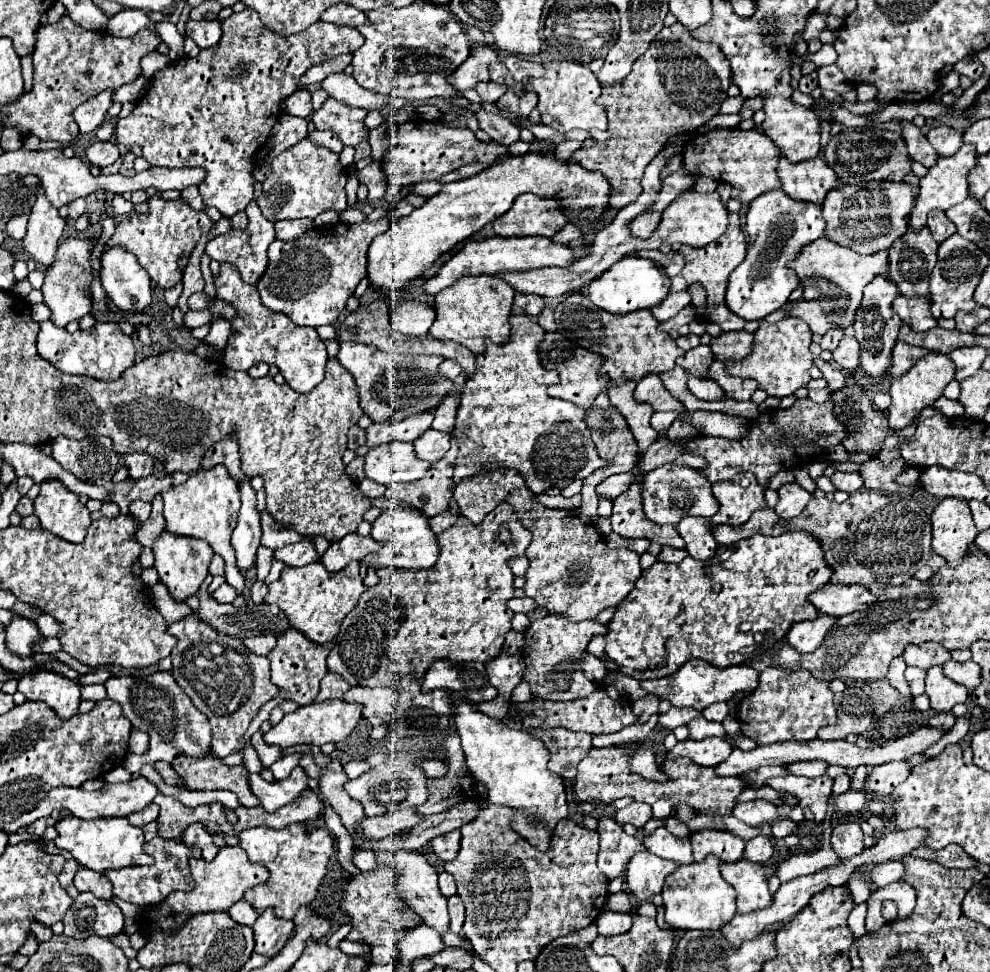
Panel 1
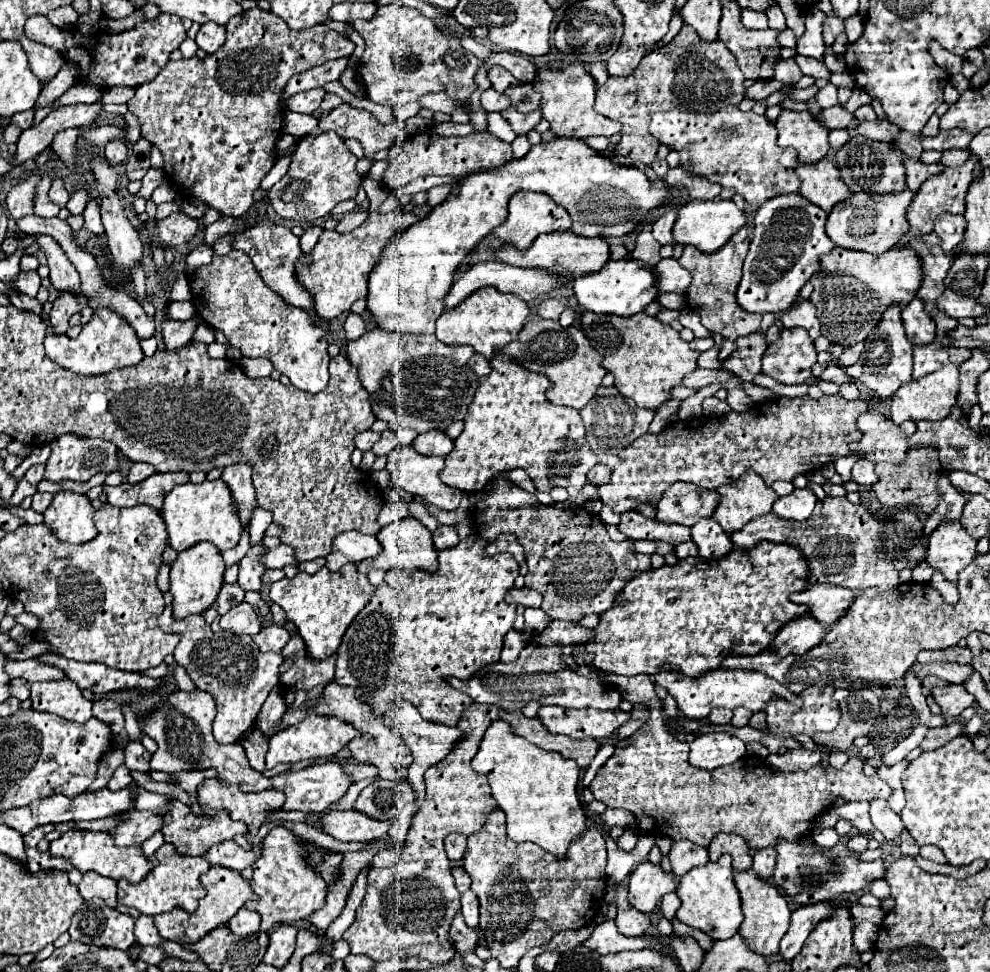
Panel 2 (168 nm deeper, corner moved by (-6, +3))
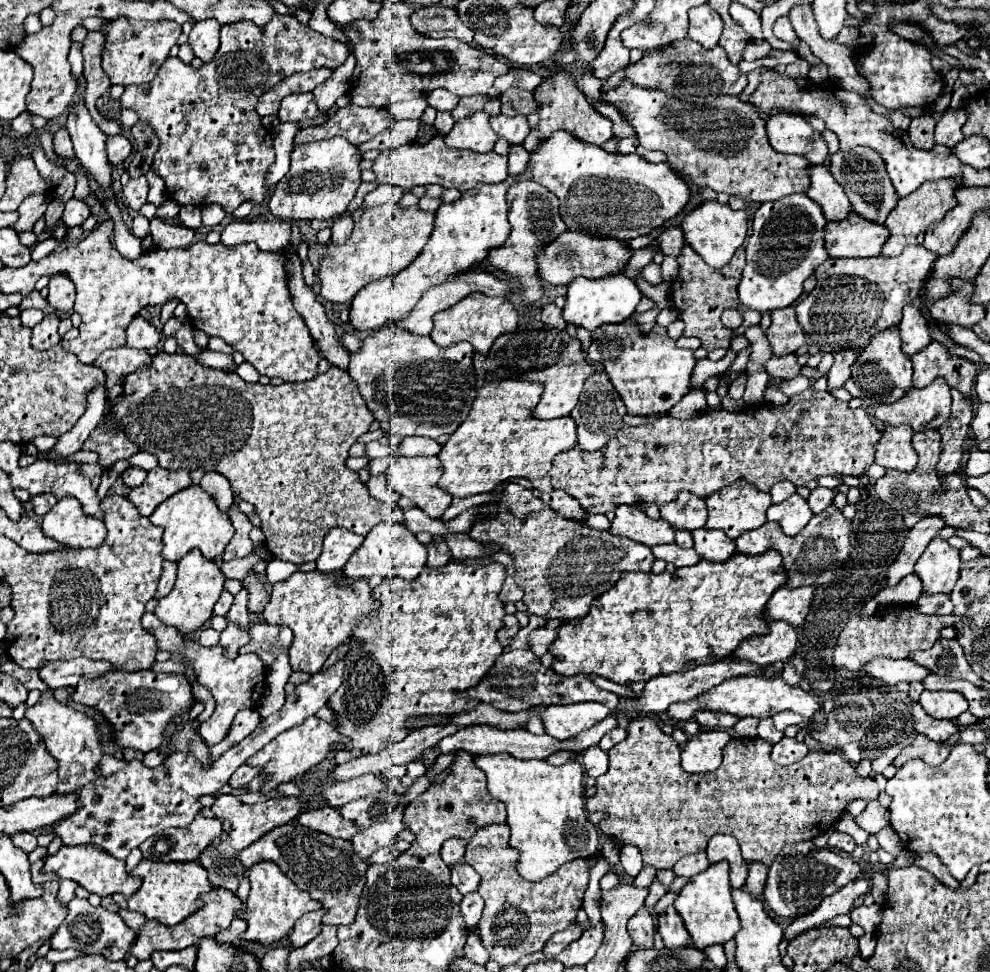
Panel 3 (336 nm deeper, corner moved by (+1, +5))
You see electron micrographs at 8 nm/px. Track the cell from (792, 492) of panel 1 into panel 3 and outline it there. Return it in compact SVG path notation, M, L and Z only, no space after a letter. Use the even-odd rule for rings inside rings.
M792 494L788 502L772 504L768 508L768 522L778 522L786 536L796 536L812 518L812 510L804 498Z

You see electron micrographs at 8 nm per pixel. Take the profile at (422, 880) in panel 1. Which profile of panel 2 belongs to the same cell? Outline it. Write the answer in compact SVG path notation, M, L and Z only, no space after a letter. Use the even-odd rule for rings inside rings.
M461 912L455 914L453 922L451 922L451 928L449 928L449 936L453 940L453 946L459 950L459 952L473 952L475 946L477 946L477 932L473 928L469 928L467 924L463 924L463 916Z

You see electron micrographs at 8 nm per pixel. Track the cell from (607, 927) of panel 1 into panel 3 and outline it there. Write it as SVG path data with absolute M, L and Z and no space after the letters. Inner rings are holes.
M646 908L638 910L638 914L634 914L628 922L628 932L630 932L636 948L652 948L654 946L654 932L656 932L652 914Z

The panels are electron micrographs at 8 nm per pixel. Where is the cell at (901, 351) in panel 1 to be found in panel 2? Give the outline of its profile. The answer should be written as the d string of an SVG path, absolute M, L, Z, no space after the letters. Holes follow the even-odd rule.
M933 342L927 346L925 344L915 346L913 348L913 378L917 380L951 362L959 366L963 360L967 360L967 356L969 356L969 350L955 348L955 346L943 346L941 342Z

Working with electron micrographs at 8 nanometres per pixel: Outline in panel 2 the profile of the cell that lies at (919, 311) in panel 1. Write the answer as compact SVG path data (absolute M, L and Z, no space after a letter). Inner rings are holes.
M913 298L907 306L901 310L901 318L907 330L907 338L913 346L919 344L931 344L935 340L935 324L925 312L925 302L919 298Z

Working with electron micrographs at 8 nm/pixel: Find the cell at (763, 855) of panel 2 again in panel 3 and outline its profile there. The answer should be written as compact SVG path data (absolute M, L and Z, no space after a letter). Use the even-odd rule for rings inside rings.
M754 862L748 866L748 880L744 884L744 890L748 890L748 894L752 894L754 898L760 898L764 892L764 884L766 884L766 874L768 874L768 866Z

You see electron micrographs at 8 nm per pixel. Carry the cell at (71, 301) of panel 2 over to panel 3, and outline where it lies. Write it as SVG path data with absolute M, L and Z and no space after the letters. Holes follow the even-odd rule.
M56 314L44 316L44 320L32 328L32 348L34 350L48 350L60 342L58 336L60 318Z

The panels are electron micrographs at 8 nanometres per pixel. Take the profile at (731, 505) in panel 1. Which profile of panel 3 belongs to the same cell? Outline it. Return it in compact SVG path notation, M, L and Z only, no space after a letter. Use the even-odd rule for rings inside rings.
M734 482L708 496L706 506L708 522L704 528L724 530L728 538L736 540L742 532L754 530L766 522L766 510L772 506L772 498L770 494L746 486L746 482Z

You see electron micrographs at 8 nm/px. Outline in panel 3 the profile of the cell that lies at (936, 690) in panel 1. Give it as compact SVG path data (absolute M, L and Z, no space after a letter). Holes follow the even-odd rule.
M924 690L918 702L932 718L940 718L940 720L956 720L962 712L968 710L968 702L964 702L964 696L956 692Z

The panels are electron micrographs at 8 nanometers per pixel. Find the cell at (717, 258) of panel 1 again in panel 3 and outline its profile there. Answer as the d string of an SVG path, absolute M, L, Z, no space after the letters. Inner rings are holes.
M688 244L684 246L680 258L680 272L676 276L676 280L672 282L672 306L678 314L678 318L686 324L684 328L684 336L696 336L702 342L702 348L706 348L708 352L714 348L728 348L730 340L734 336L742 336L746 332L746 328L756 326L760 322L760 312L746 308L740 300L738 300L738 282L742 276L742 268L746 264L746 254L744 248L736 250L736 254L732 256L732 260L728 262L728 266L720 268L720 270L712 270ZM726 308L736 308L742 312L744 322L740 328L730 330L722 324L720 314Z

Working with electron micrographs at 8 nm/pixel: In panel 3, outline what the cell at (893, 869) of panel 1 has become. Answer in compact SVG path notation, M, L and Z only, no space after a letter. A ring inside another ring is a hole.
M804 840L784 846L784 850L778 854L768 872L764 900L776 916L790 920L816 910L826 896L858 878L862 878L862 868L852 860L852 856L834 852L830 848L816 848L812 840Z

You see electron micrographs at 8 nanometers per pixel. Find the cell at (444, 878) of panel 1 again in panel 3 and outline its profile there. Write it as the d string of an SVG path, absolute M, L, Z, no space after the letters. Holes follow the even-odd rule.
M458 864L452 868L452 884L462 894L470 894L470 892L478 890L480 876L476 876L476 870L472 870L468 864Z

